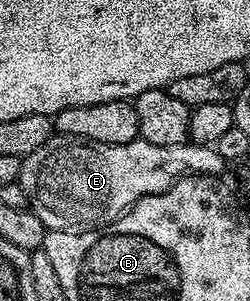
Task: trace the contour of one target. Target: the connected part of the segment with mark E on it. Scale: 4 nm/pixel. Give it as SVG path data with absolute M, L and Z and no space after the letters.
M141 137L130 143L88 143L77 139L45 143L36 153L22 160L18 184L24 189L29 206L37 215L43 228L52 231L81 231L101 229L115 223L135 203L146 195L164 193L179 179L187 175L221 176L228 167L227 160L220 157L217 147L201 147L189 141L180 145L152 145Z

